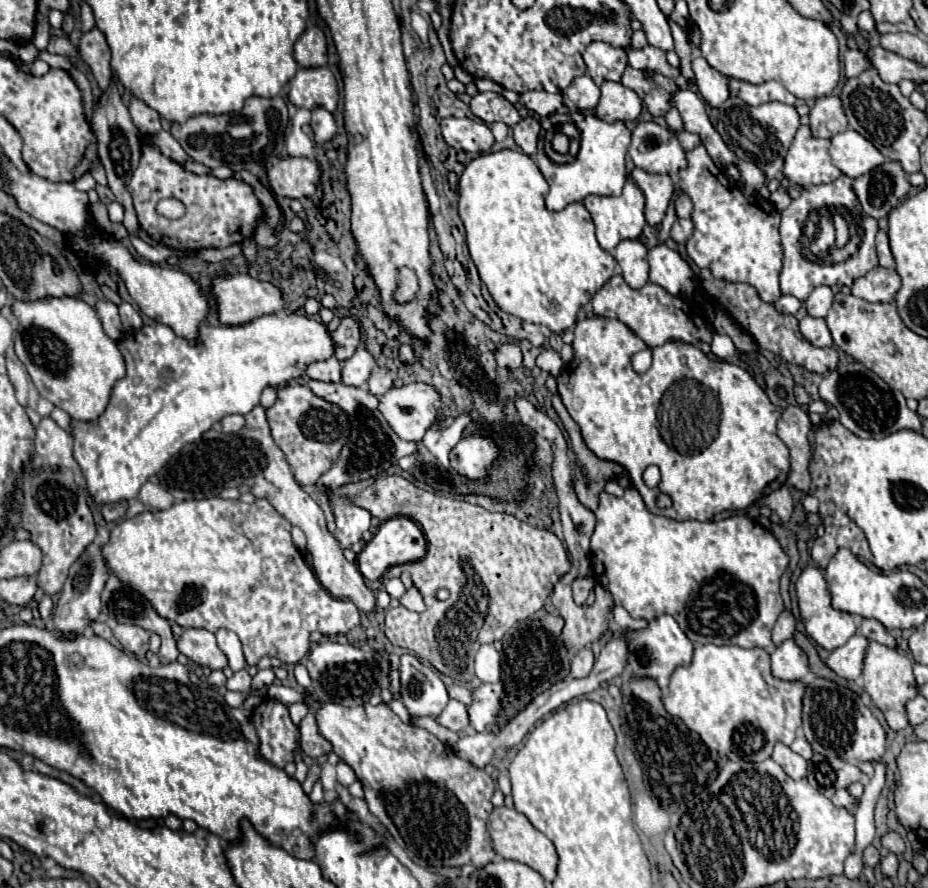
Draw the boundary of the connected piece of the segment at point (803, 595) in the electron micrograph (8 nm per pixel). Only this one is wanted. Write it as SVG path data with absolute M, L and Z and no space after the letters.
M808 566L808 568L800 574L800 578L798 578L798 582L796 582L796 594L798 594L800 616L802 616L802 620L804 620L806 632L808 632L808 636L812 636L822 648L834 650L834 648L846 644L846 640L848 640L850 636L854 636L854 632L856 632L854 616L848 614L848 612L842 612L842 610L832 608L828 582L826 582L824 574L820 572L820 568Z

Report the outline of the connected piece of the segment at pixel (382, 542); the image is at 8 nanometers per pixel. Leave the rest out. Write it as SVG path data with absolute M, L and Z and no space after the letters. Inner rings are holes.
M398 516L398 518L390 518L390 520L380 524L378 532L374 534L374 538L356 556L356 564L358 564L358 568L364 578L378 580L378 578L382 578L386 574L386 570L390 566L414 562L414 560L422 558L424 552L426 552L426 540L424 540L424 534L420 532L420 528L410 518Z

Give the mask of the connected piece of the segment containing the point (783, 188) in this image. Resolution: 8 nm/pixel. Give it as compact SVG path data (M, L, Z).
M780 178L780 188L776 192L772 192L770 200L772 200L772 204L776 206L778 212L782 212L790 204L790 196L788 196L788 190L790 188L802 188L802 186L794 186L794 184L790 184L790 180Z

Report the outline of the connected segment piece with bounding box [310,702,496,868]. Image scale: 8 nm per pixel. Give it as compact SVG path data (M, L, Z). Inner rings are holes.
M312 702L310 708L316 714L320 734L332 742L334 752L356 772L358 780L364 786L366 802L370 812L388 828L392 838L404 848L412 862L422 868L440 868L440 866L486 866L494 860L494 848L490 844L490 834L486 828L488 814L492 812L492 794L494 780L480 768L474 768L470 762L460 760L450 746L444 746L434 734L418 728L414 724L404 724L396 714L386 706L356 706L344 708L340 704L320 704Z

